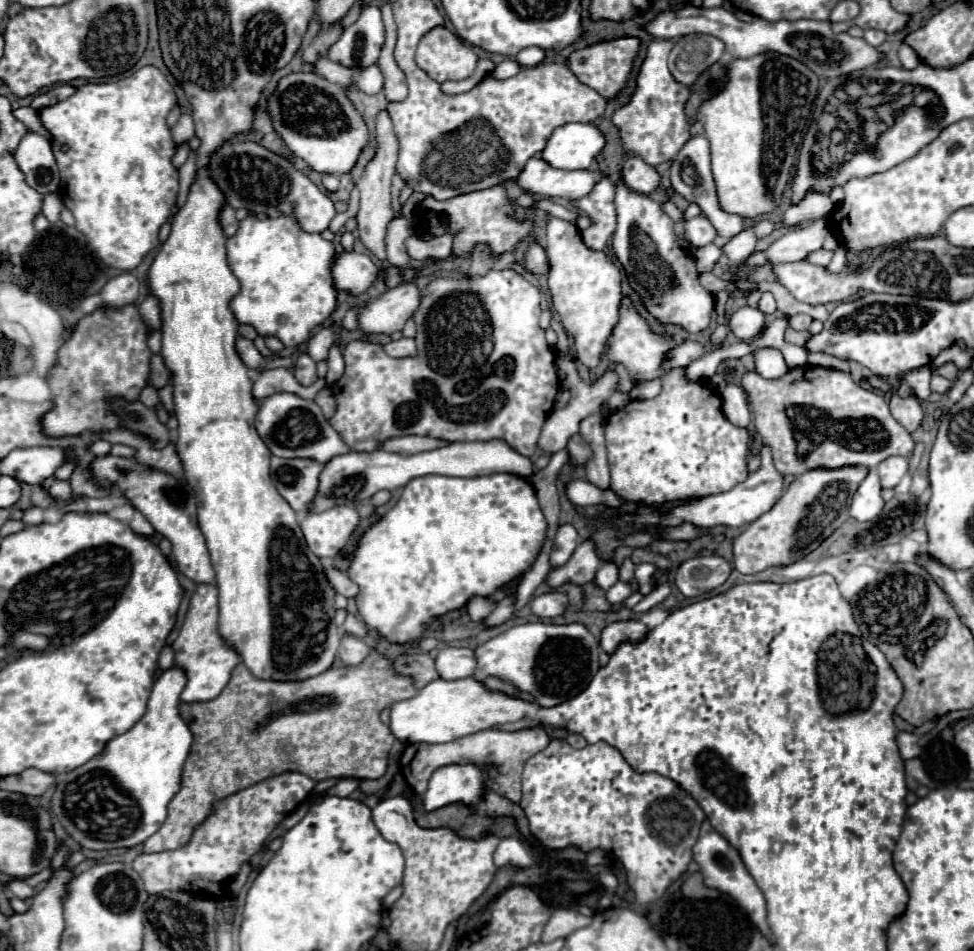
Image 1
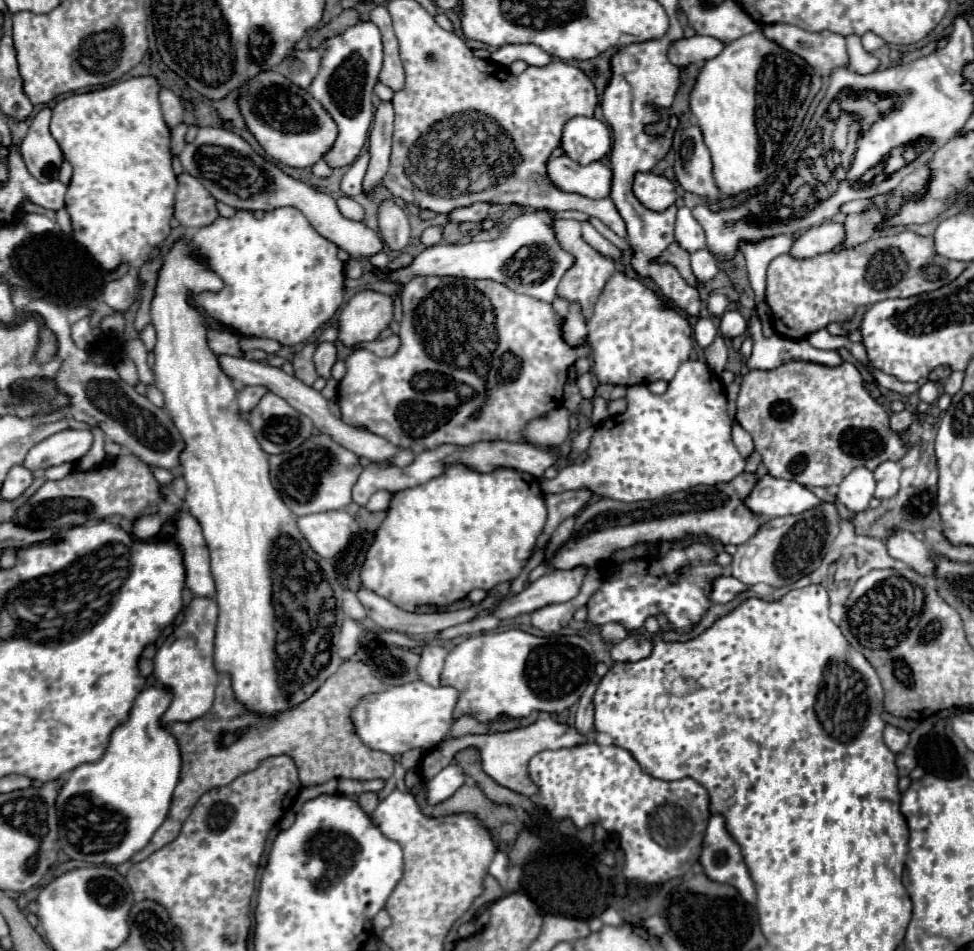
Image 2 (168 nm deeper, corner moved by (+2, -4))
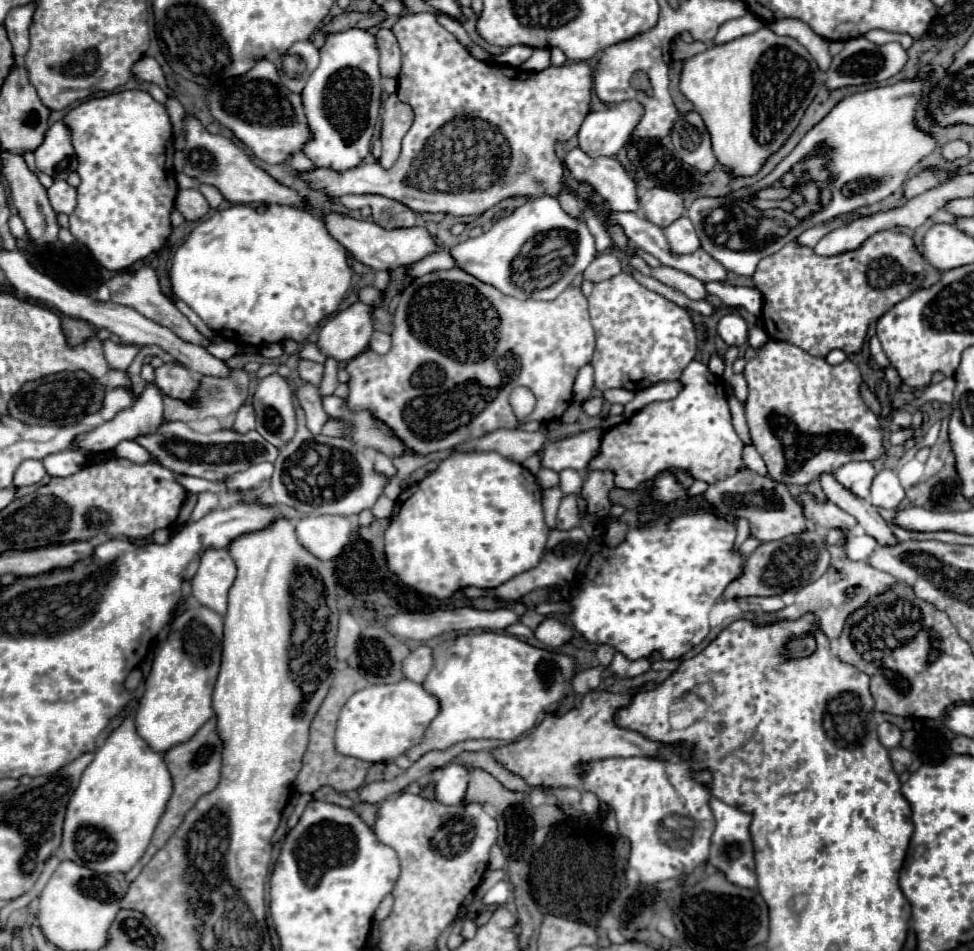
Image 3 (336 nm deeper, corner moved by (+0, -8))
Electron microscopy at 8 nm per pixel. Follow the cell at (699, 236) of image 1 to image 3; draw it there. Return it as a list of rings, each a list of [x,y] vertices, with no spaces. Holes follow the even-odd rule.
[[[687,217],[677,219],[673,225],[665,227],[663,233],[665,233],[665,239],[667,239],[669,247],[675,253],[693,253],[699,247],[695,229],[693,229],[693,225]]]

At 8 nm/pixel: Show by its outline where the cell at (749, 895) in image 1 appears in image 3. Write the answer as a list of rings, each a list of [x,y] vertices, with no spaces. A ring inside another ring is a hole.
[[[713,797],[709,805],[711,805],[711,811],[715,815],[717,827],[715,827],[713,837],[711,837],[711,851],[709,851],[707,863],[721,869],[731,883],[745,885],[747,889],[755,889],[757,875],[755,875],[755,859],[753,859],[753,841],[751,841],[751,833],[749,833],[749,825],[753,819],[751,813],[747,813],[739,807],[727,805],[717,797]]]

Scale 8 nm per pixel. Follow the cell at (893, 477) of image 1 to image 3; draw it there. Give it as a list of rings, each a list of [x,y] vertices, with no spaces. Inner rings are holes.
[[[881,469],[871,485],[871,495],[869,495],[871,505],[883,509],[897,509],[903,499],[905,499],[905,491],[899,483],[897,473],[891,469]]]

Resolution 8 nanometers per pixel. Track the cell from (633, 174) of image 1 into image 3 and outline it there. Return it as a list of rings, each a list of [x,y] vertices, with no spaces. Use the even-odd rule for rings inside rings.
[[[649,189],[641,195],[641,209],[645,217],[657,227],[667,227],[685,215],[683,199],[667,189]]]

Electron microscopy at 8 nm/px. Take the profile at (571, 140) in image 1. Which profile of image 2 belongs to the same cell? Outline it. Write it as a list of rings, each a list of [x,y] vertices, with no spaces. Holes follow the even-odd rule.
[[[573,117],[563,127],[561,149],[579,165],[601,161],[611,151],[609,127],[595,117]]]

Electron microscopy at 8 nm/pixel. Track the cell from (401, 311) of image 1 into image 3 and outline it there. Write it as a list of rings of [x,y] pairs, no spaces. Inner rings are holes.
[[[357,301],[345,311],[339,311],[321,327],[317,347],[325,357],[333,357],[335,361],[349,361],[367,349],[371,335],[371,307]]]

